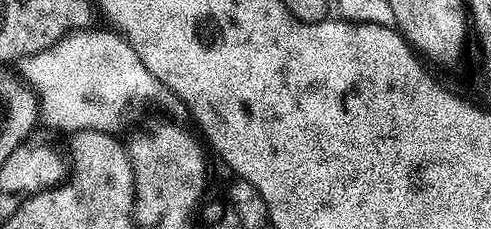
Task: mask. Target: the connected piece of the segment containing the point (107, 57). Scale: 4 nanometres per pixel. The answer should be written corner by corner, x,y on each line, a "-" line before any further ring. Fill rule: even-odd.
86,29
68,34
62,41
51,47
47,53
31,55
28,64
40,70
47,62
48,57
54,57
56,61
62,62
62,66
56,67
52,74
52,79
42,76
31,79
31,86
36,91
40,99
40,117
41,123
50,128
68,130
75,132
78,130
102,131
104,133
121,133
121,129
126,122
134,116
133,106
138,104
148,104
156,102
164,94
161,82
145,64
138,52
128,42
122,34
114,30

